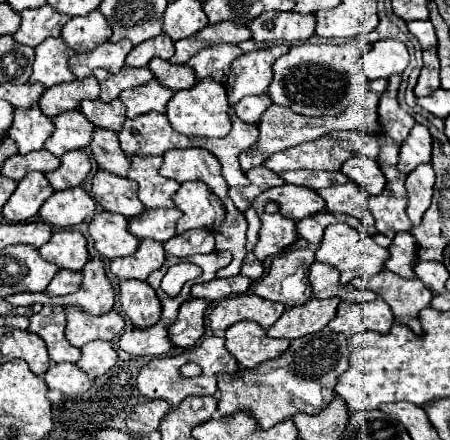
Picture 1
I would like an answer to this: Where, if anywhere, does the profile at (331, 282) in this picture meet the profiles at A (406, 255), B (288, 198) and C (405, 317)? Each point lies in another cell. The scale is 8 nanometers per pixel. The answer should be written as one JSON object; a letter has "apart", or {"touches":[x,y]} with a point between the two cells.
{"A":"apart","B":"apart","C":{"touches":[364,289]}}

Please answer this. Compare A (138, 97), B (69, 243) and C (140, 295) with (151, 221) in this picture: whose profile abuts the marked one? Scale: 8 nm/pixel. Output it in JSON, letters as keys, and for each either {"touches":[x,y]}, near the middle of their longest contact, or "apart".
{"A":"apart","B":"apart","C":"apart"}

